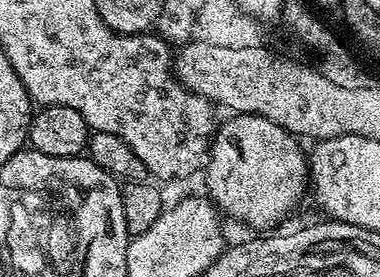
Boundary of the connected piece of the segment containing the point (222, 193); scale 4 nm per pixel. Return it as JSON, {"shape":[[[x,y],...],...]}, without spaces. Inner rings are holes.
{"shape":[[[234,114],[230,119],[220,122],[212,136],[204,166],[209,190],[207,193],[211,201],[221,213],[225,215],[227,213],[230,217],[248,224],[250,228],[256,230],[274,228],[274,220],[258,220],[258,204],[260,208],[264,208],[264,204],[272,200],[274,204],[276,202],[284,204],[284,200],[288,200],[286,204],[290,204],[290,200],[294,200],[294,196],[298,196],[302,191],[302,180],[309,175],[309,161],[297,142],[299,141],[289,130],[256,114]]]}

